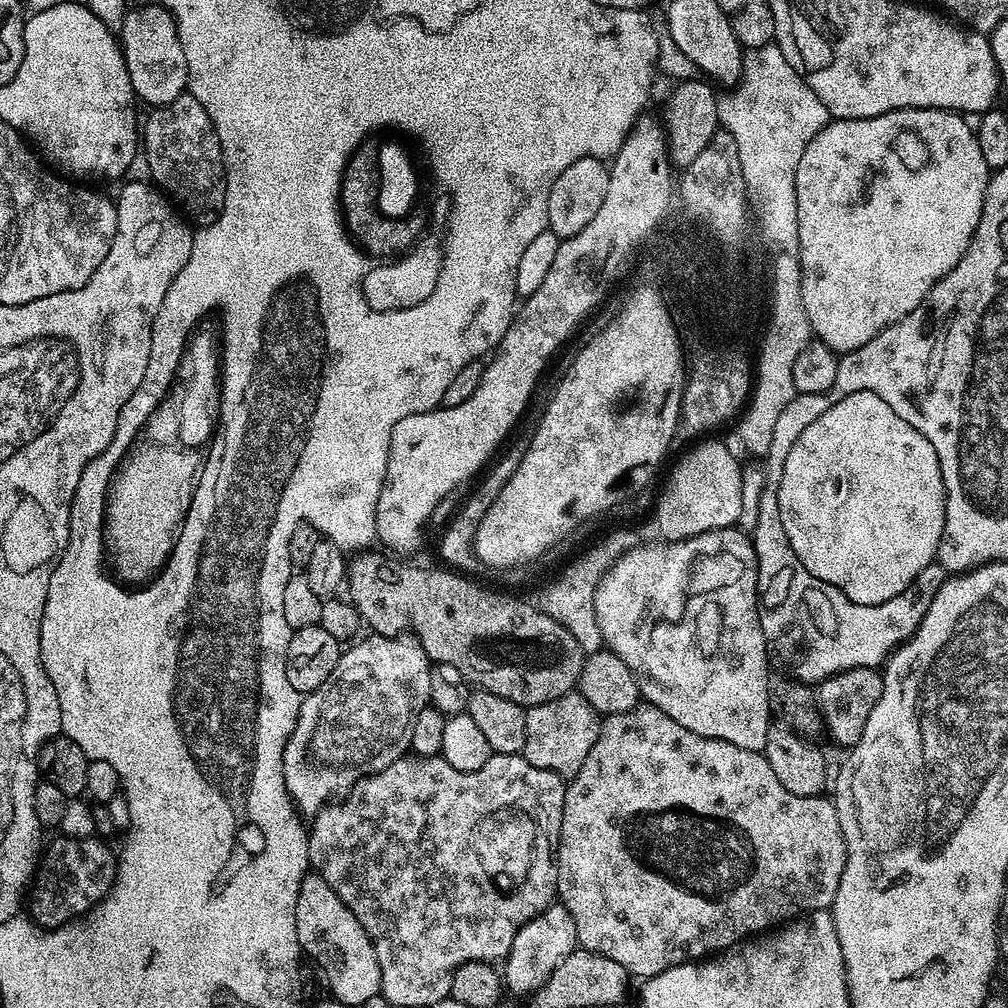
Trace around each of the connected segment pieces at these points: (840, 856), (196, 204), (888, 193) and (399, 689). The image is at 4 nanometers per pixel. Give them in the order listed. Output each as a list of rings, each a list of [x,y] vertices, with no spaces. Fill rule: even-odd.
[[[641,702],[634,710],[603,717],[598,742],[594,742],[590,754],[586,754],[582,770],[578,770],[578,774],[567,781],[564,789],[560,842],[556,845],[558,900],[566,910],[570,910],[570,918],[574,918],[577,945],[588,952],[602,954],[602,958],[610,958],[610,962],[618,962],[618,966],[622,966],[633,977],[647,978],[657,976],[667,968],[699,962],[713,954],[719,954],[739,945],[745,938],[767,933],[791,921],[796,918],[792,916],[799,912],[811,914],[831,909],[840,874],[844,869],[846,842],[842,826],[838,826],[835,803],[826,797],[824,794],[790,794],[790,790],[786,790],[786,786],[782,786],[782,782],[774,778],[774,770],[770,770],[763,752],[742,750],[742,746],[694,734],[694,730],[678,726],[678,722],[670,718],[670,714],[658,710],[653,704]]]
[[[191,94],[174,98],[174,102],[153,107],[149,112],[152,113],[148,121],[142,124],[142,152],[149,160],[151,179],[189,217],[200,220],[196,222],[215,220],[226,202],[228,175],[224,169],[224,151],[210,114]]]
[[[899,108],[874,118],[833,119],[802,152],[802,162],[798,162],[796,171],[802,302],[815,339],[830,346],[833,352],[843,354],[858,350],[858,346],[866,346],[866,342],[870,342],[870,338],[878,335],[883,328],[889,328],[891,324],[910,314],[910,310],[924,303],[928,291],[959,262],[968,249],[968,243],[976,233],[982,214],[990,169],[986,166],[986,158],[982,158],[982,150],[978,150],[973,125],[968,125],[964,120],[967,119],[961,113],[949,112],[947,108]]]
[[[372,634],[369,637],[369,640],[361,639],[353,643],[349,647],[353,648],[341,655],[336,675],[323,688],[303,697],[296,729],[284,748],[284,774],[288,782],[288,794],[297,812],[305,817],[315,817],[321,808],[343,797],[364,777],[386,770],[386,766],[405,755],[412,724],[420,711],[429,707],[432,698],[430,678],[434,664],[428,659],[419,640],[407,635]]]

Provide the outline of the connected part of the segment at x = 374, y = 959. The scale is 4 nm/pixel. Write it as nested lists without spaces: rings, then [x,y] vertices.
[[[309,874],[304,877],[298,906],[298,942],[305,957],[313,956],[318,967],[328,979],[328,988],[335,999],[350,1002],[353,1006],[365,1006],[370,998],[380,995],[382,970],[378,966],[378,954],[372,940],[366,934],[362,922],[338,898],[338,894],[322,877]]]

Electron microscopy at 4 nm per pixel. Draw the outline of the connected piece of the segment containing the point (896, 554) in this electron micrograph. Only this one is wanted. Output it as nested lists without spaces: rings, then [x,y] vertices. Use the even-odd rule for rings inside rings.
[[[852,388],[852,392],[844,392],[844,396],[836,396],[836,400],[828,400],[828,408],[824,412],[816,412],[800,432],[796,432],[796,440],[788,444],[788,452],[784,452],[784,464],[780,464],[780,472],[776,472],[776,516],[780,516],[780,532],[784,532],[784,544],[788,544],[788,552],[792,552],[792,560],[816,580],[816,584],[829,584],[842,594],[846,594],[848,604],[852,608],[868,608],[878,606],[902,594],[913,580],[921,575],[920,571],[928,563],[937,559],[940,541],[944,538],[944,483],[942,482],[942,466],[938,462],[938,450],[928,444],[928,432],[916,430],[916,424],[908,420],[908,416],[900,416],[896,412],[896,404],[892,400],[884,400],[876,388]],[[912,519],[925,520],[928,533],[924,540],[912,540]]]

